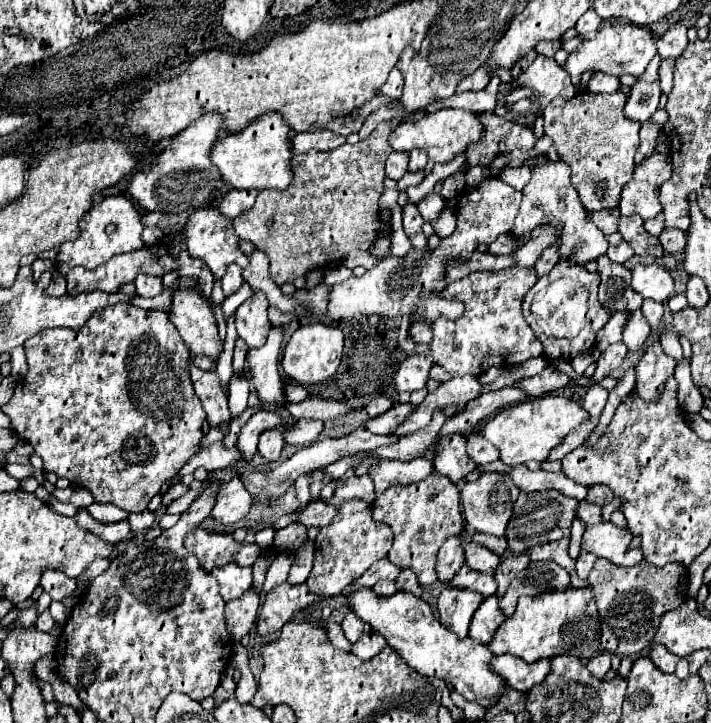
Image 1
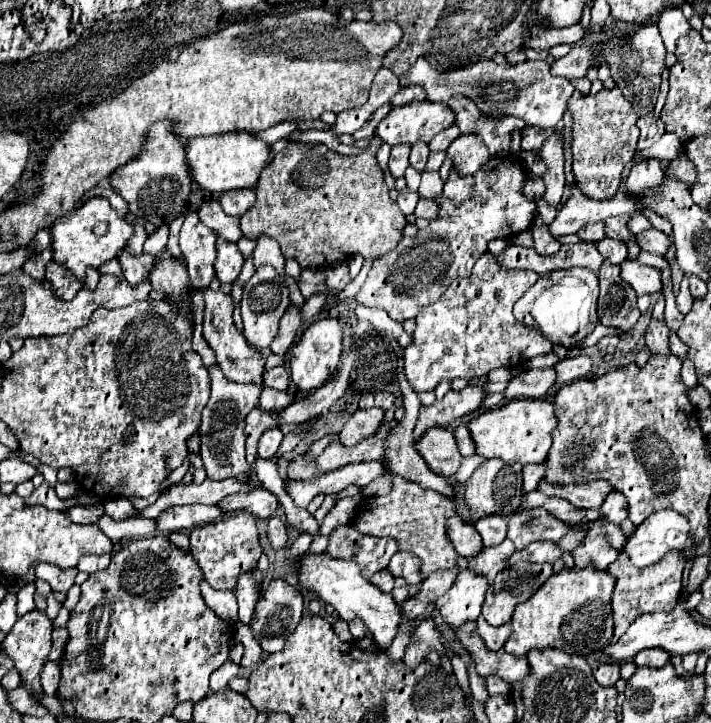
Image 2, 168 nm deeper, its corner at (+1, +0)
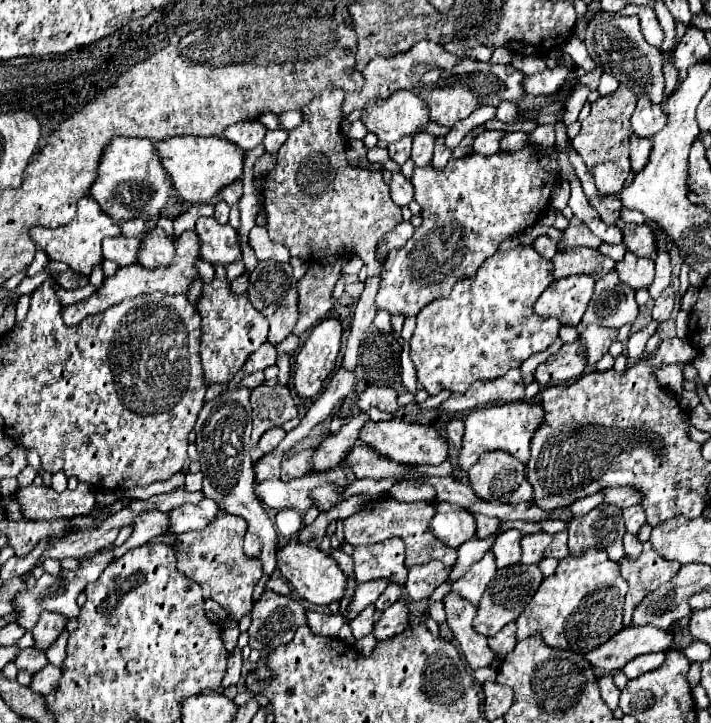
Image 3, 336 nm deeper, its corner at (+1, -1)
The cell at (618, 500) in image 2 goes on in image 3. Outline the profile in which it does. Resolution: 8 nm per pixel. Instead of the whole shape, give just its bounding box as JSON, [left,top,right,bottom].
[623,506,645,534]

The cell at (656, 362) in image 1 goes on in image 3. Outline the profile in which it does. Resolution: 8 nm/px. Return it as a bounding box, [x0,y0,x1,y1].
[653,288,677,322]

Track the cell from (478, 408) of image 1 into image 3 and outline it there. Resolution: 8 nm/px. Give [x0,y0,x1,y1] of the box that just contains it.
[533,342,585,390]

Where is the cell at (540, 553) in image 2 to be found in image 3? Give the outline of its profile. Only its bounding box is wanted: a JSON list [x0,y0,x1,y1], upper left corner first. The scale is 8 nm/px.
[543,532,569,560]

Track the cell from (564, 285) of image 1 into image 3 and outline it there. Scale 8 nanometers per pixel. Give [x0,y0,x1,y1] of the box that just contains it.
[533,274,595,328]

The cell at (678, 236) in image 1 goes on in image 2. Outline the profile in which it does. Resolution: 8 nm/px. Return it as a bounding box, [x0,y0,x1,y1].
[635,229,671,255]

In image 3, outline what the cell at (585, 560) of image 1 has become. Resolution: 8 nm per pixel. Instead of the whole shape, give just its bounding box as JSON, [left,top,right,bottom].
[569,504,625,562]

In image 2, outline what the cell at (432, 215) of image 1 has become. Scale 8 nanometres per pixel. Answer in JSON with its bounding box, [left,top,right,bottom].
[419,171,443,199]

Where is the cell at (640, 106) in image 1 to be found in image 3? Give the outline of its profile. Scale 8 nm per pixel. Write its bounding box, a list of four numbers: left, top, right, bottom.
[585,12,663,102]

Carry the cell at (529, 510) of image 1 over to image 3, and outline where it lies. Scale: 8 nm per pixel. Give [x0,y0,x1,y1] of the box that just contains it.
[521,532,553,564]

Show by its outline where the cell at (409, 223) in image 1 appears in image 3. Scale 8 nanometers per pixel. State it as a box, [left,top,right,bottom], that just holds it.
[391,174,413,206]

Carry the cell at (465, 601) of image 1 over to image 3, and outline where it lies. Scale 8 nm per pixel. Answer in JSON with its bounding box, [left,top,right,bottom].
[451,552,495,606]

